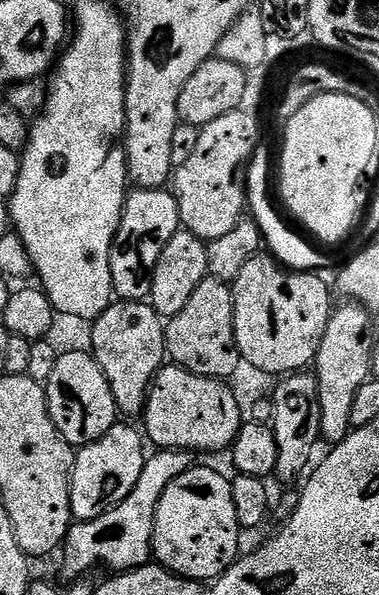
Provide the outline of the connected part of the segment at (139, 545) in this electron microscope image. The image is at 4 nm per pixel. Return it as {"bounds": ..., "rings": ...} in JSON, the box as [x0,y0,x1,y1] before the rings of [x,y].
{"bounds":[64,449,194,579],"rings":[[[162,449],[153,454],[153,457],[151,454],[145,460],[142,475],[138,475],[138,483],[134,483],[134,491],[130,491],[122,503],[98,515],[98,519],[76,521],[68,530],[66,549],[72,552],[64,557],[64,573],[68,579],[83,578],[99,565],[104,569],[112,569],[108,571],[117,574],[149,564],[158,499],[162,499],[162,491],[166,491],[166,487],[170,487],[178,475],[194,465],[193,454],[187,449]]]}

